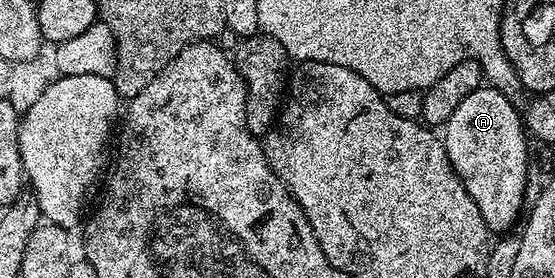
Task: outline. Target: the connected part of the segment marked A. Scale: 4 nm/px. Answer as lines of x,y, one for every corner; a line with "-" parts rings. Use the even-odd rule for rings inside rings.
481,87
467,95
466,99
462,100
462,103
455,108
448,121
443,124
442,140
454,171
462,179
470,199
474,199
474,203
478,203
478,211
482,211
482,219
486,219
488,230
496,235
507,234
511,230
508,228
516,220
518,220
517,222
521,220
520,209
525,208
524,188
528,182
529,138
526,136
521,110
513,106
510,99
506,99
506,95
502,95
498,90

